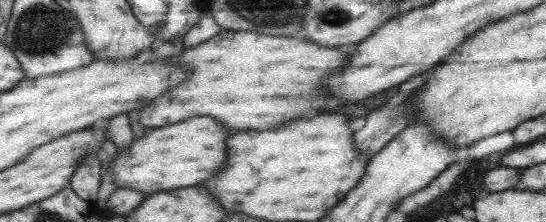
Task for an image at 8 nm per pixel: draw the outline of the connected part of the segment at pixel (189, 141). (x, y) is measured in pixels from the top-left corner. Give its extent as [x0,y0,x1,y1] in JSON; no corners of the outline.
[112,116,228,197]

